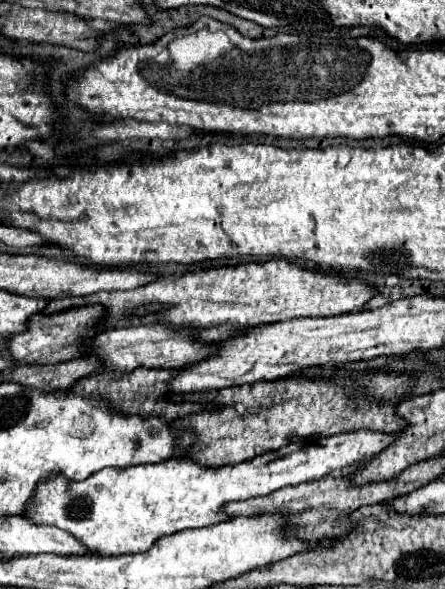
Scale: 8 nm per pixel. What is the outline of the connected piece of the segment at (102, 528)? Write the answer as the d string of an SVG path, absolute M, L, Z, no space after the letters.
M355 431L309 443L289 443L289 447L281 447L281 451L267 451L245 463L217 469L201 467L187 459L169 459L165 463L129 467L125 471L117 471L115 467L101 469L81 483L65 483L61 475L49 475L49 479L37 487L29 515L23 517L67 531L91 555L135 555L147 551L163 535L227 521L221 507L229 501L245 501L287 485L321 479L349 465L361 465L391 445L393 439L395 435L387 433Z

